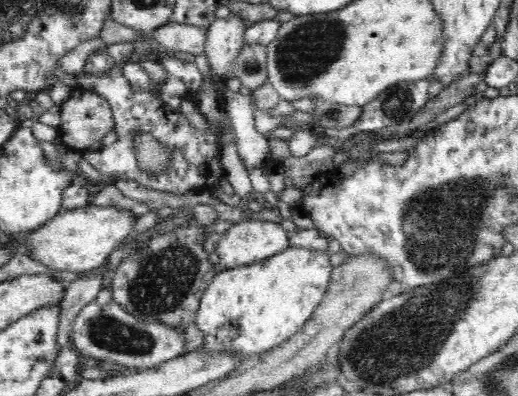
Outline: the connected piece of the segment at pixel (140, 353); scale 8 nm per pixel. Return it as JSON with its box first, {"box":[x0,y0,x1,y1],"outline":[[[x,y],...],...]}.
{"box":[69,287,185,372],"outline":[[[104,287],[96,299],[89,301],[73,317],[69,341],[72,349],[81,357],[89,357],[89,363],[110,361],[123,365],[130,371],[141,372],[176,357],[185,352],[184,332],[176,331],[167,325],[156,322],[145,322],[128,313],[120,302],[113,297],[113,288]]]}

